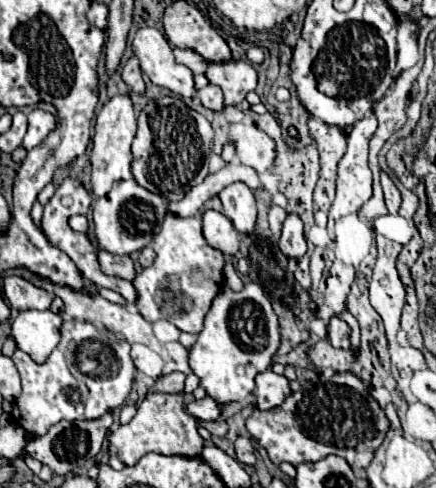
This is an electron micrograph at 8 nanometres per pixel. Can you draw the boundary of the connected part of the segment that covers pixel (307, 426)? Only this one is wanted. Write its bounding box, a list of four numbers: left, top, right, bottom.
[247,373,389,471]

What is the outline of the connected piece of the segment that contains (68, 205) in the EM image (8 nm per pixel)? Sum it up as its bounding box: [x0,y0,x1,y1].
[41,177,135,303]

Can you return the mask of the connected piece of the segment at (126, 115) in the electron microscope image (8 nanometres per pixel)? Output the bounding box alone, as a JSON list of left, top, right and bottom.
[91,95,137,197]

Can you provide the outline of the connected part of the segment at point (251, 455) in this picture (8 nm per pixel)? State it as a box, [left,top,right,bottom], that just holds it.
[235,437,255,465]

